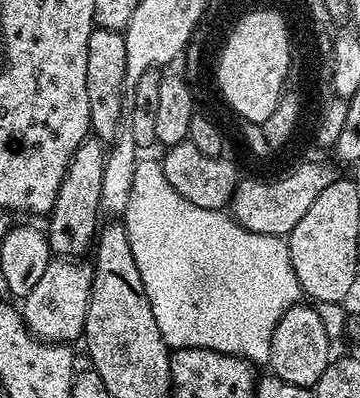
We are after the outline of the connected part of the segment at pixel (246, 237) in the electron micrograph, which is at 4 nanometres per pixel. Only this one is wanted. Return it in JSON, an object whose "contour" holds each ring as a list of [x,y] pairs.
{"contour":[[[143,157],[134,165],[132,192],[125,195],[124,201],[128,244],[136,268],[140,270],[144,292],[152,304],[156,328],[160,328],[166,345],[174,350],[204,348],[224,352],[245,358],[251,364],[269,363],[272,332],[280,316],[284,316],[288,308],[299,305],[303,297],[292,268],[289,245],[277,234],[261,234],[244,228],[222,210],[196,208],[196,204],[184,200],[184,196],[168,184],[157,157]]]}

